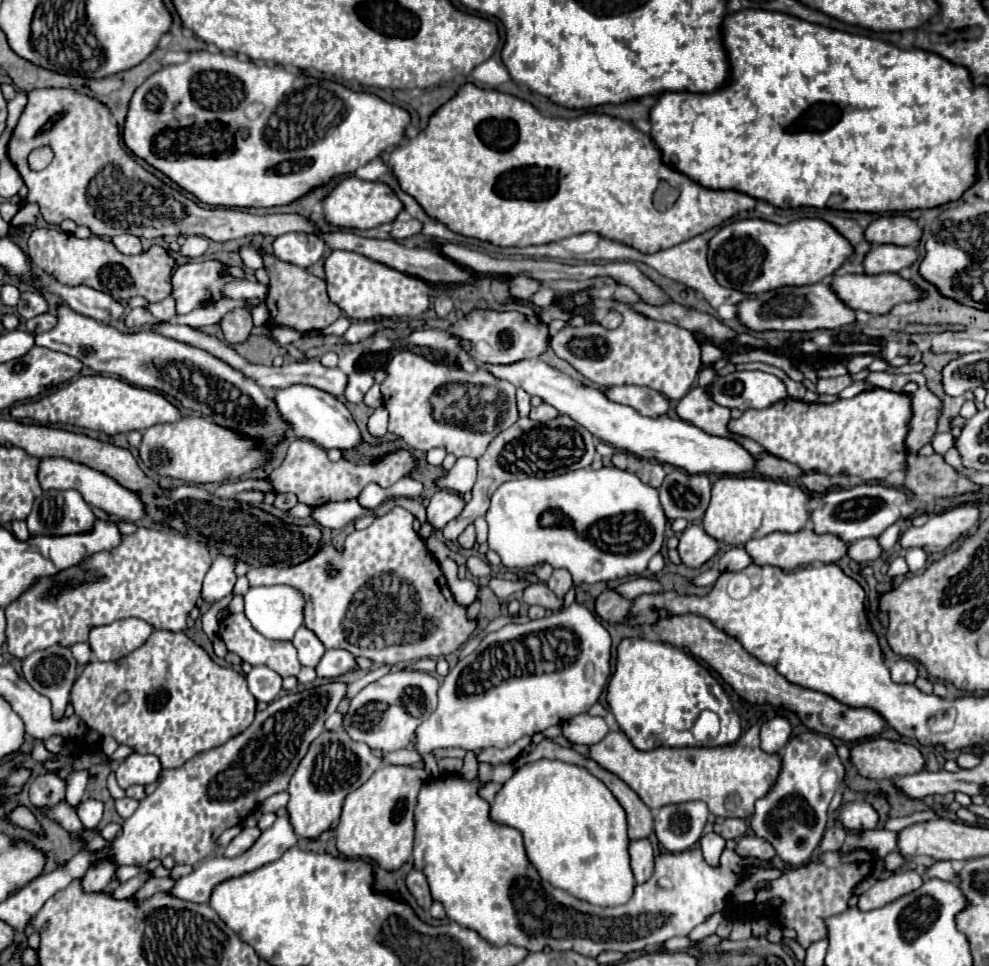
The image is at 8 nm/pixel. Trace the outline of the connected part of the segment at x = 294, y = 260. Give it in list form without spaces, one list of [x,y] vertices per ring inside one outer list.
[[[286,233],[276,237],[276,241],[272,243],[274,255],[278,259],[298,267],[314,265],[322,257],[324,247],[326,245],[322,239],[308,233]]]

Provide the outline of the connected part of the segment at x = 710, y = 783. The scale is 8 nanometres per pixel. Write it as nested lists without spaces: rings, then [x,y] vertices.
[[[775,710],[767,711],[736,743],[720,747],[656,747],[652,751],[638,751],[622,731],[612,731],[590,747],[590,757],[600,767],[618,775],[652,811],[672,803],[704,801],[714,815],[748,819],[756,801],[772,789],[772,781],[780,775],[780,755],[764,753],[759,737],[762,723],[776,714]]]

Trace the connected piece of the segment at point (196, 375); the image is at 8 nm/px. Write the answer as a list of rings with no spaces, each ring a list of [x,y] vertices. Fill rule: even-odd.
[[[60,307],[56,329],[36,335],[34,341],[36,345],[80,359],[96,373],[120,375],[132,385],[168,393],[184,407],[210,417],[222,427],[230,427],[244,435],[266,441],[268,449],[274,449],[276,441],[282,439],[284,431],[288,431],[288,425],[280,419],[274,401],[254,381],[244,379],[240,371],[232,369],[204,349],[178,343],[154,331],[124,333],[112,325],[92,321],[90,317],[80,317],[70,307]],[[272,439],[276,441],[272,443]]]

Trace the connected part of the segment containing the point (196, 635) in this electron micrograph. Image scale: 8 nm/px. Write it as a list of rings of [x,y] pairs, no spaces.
[[[201,617],[196,620],[192,628],[187,629],[185,632],[188,637],[190,637],[190,639],[192,639],[197,645],[202,647],[216,663],[223,667],[234,667],[233,665],[228,664],[225,659],[218,658],[215,655],[212,642],[202,630]]]

